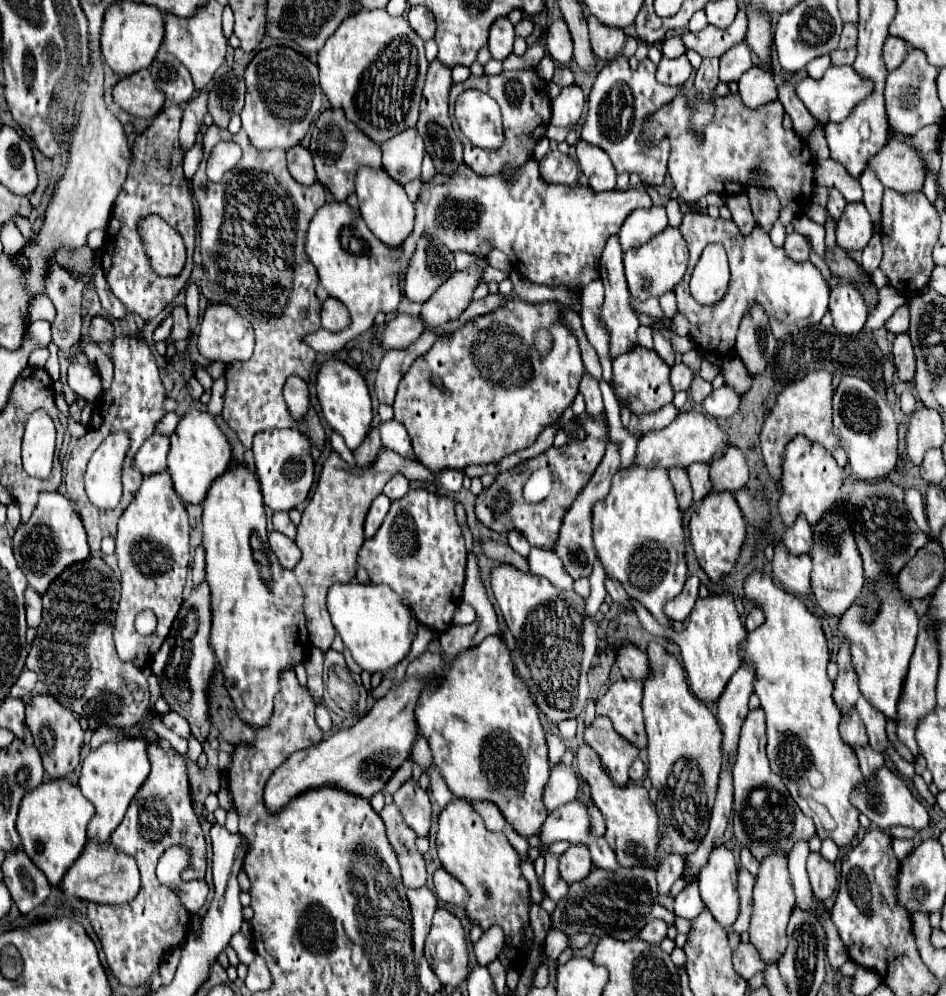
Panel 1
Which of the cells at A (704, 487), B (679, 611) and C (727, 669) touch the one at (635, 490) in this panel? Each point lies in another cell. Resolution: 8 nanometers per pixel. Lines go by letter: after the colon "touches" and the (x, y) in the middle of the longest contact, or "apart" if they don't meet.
A: apart
B: touches (672, 599)
C: touches (651, 614)

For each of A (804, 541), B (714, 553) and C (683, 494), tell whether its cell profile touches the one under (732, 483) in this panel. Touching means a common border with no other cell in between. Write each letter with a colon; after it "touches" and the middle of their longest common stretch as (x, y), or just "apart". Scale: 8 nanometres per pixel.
A: apart
B: touches (723, 490)
C: apart

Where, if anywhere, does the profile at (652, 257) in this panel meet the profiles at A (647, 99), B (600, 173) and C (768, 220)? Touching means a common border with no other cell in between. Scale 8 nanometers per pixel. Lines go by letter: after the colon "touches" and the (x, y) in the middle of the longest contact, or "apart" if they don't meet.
A: apart
B: apart
C: apart

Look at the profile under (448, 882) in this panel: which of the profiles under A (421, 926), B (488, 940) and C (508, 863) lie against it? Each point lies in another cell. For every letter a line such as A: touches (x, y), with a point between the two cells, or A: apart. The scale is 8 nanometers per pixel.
A: touches (436, 897)
B: apart
C: touches (460, 882)

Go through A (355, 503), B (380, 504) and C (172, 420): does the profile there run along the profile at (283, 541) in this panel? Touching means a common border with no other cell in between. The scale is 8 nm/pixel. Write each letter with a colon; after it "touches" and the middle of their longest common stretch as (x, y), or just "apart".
A: touches (300, 554)
B: apart
C: apart

